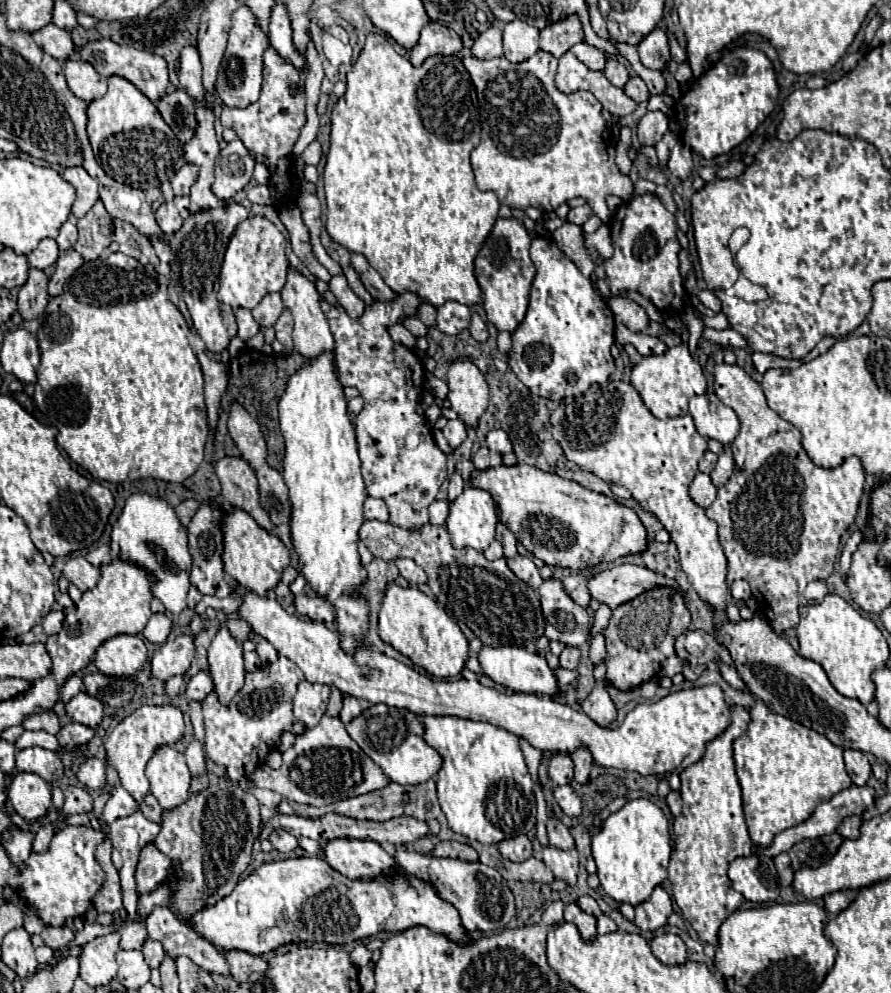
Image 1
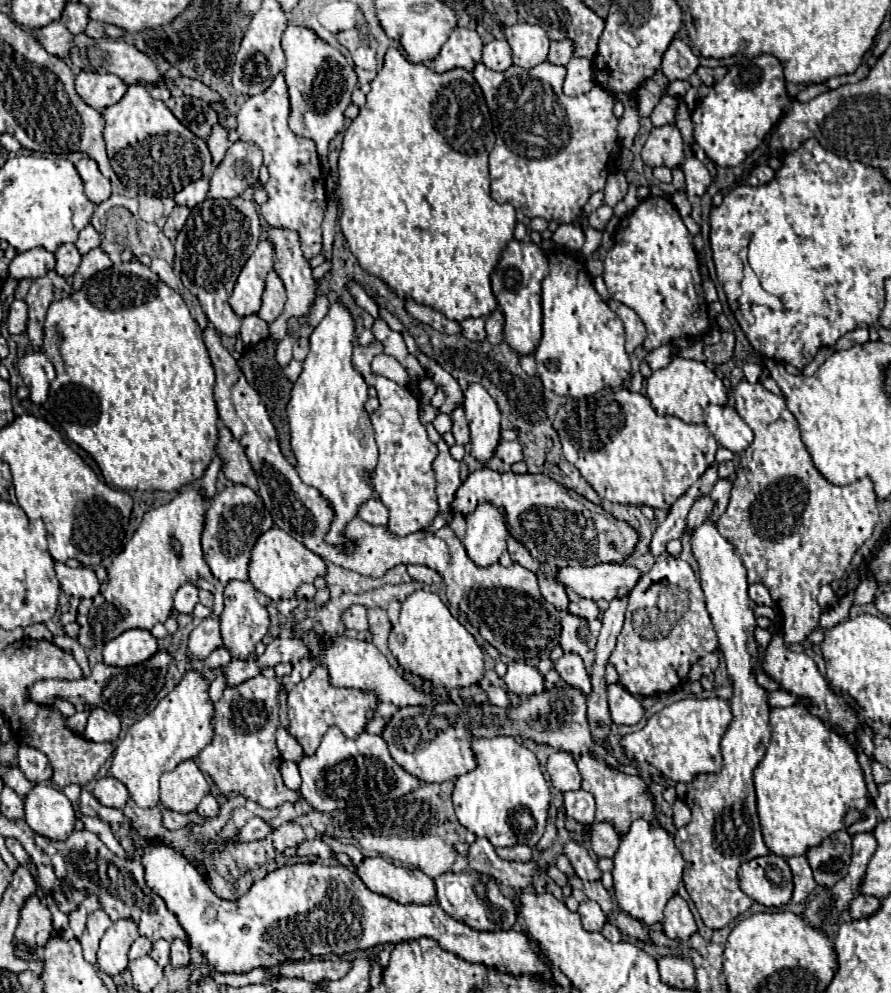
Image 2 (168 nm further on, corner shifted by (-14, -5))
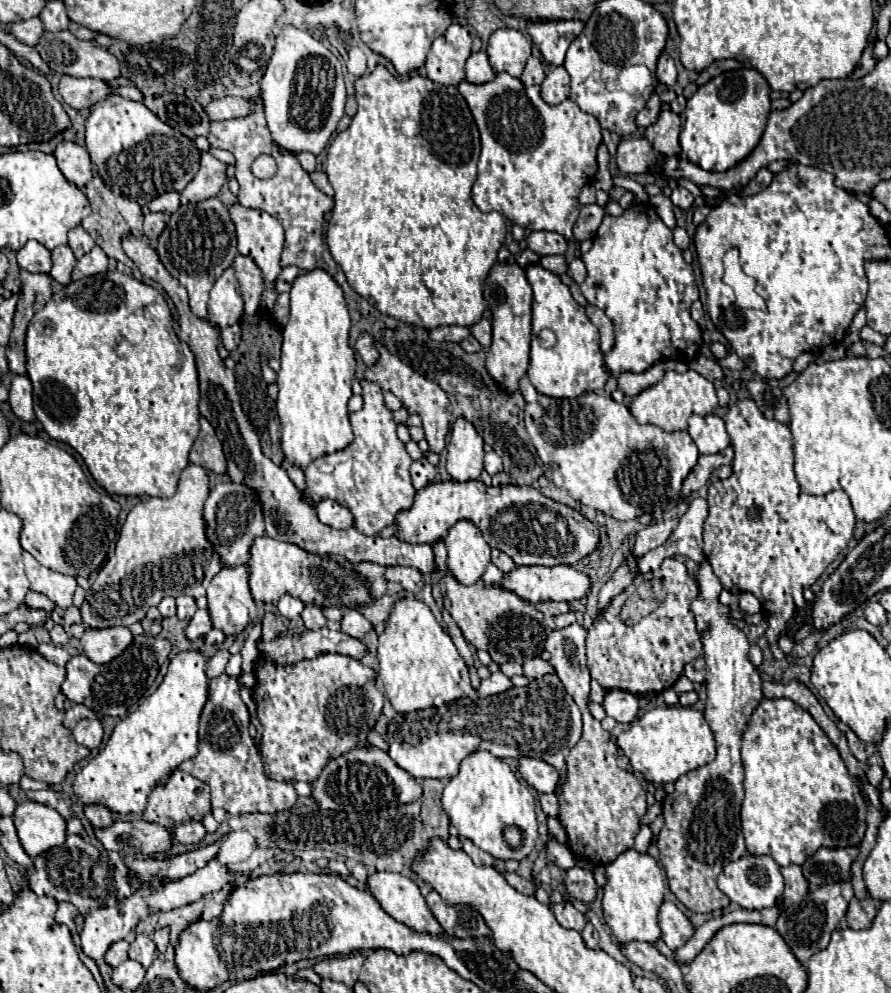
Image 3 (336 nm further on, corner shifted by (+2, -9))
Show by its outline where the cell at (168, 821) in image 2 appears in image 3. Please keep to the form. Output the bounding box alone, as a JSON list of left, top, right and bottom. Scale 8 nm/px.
[170,820,206,844]

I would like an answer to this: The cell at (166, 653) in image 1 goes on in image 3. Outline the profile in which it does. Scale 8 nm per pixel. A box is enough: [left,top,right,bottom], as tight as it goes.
[184,610,212,640]

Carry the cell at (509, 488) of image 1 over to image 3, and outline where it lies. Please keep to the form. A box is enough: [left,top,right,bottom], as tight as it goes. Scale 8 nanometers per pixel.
[396,480,600,566]

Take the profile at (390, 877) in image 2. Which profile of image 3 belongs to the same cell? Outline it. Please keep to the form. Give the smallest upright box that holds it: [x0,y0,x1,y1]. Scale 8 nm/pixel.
[366,872,444,934]

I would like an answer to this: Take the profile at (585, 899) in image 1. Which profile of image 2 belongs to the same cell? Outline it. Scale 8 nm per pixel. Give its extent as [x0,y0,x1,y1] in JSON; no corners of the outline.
[612,912,650,942]

